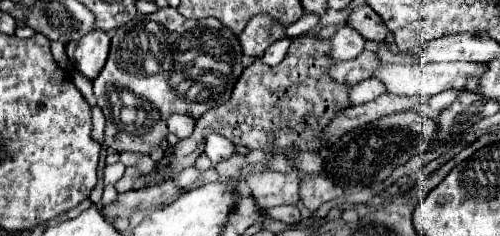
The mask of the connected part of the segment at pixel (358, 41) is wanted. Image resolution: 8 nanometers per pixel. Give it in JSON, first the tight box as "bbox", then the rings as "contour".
{"bbox":[332,26,364,62],"contour":[[[344,26],[332,36],[332,58],[336,62],[354,60],[364,52],[364,38],[350,26]]]}

